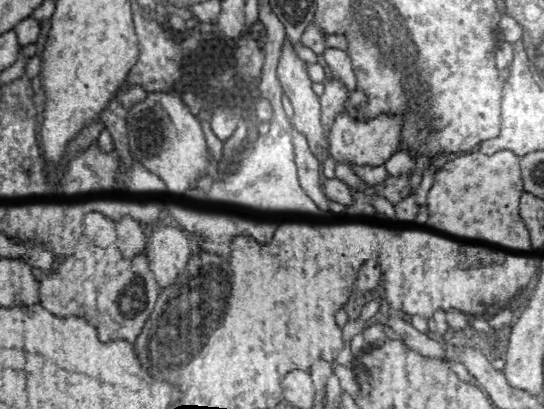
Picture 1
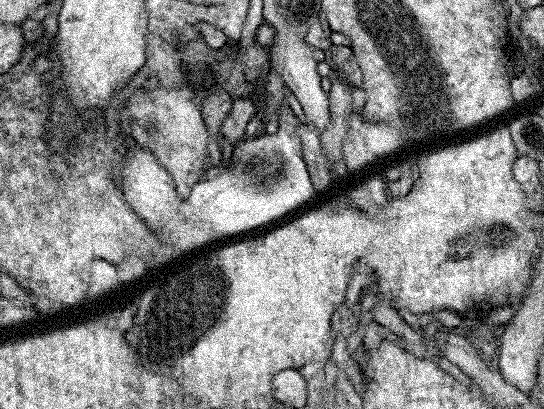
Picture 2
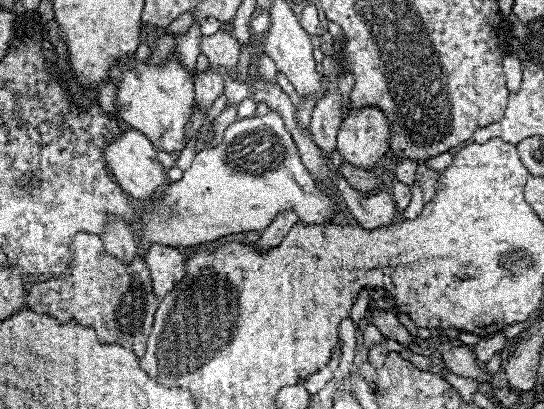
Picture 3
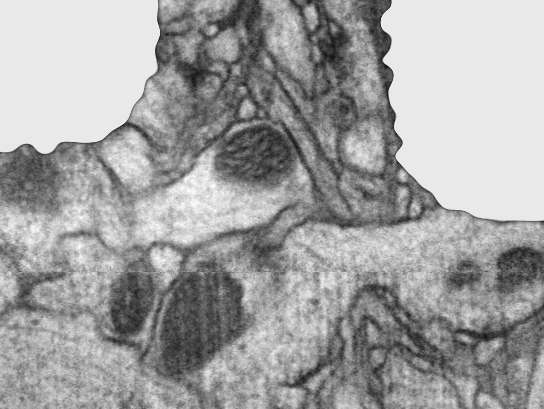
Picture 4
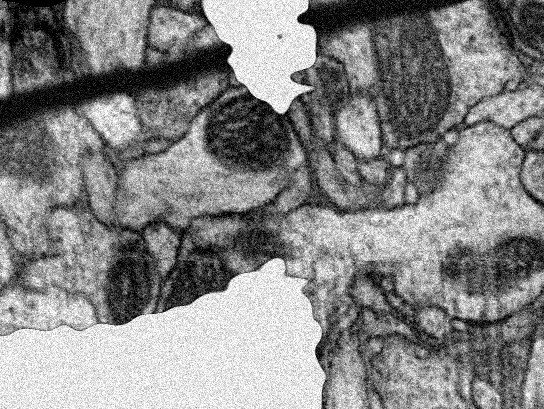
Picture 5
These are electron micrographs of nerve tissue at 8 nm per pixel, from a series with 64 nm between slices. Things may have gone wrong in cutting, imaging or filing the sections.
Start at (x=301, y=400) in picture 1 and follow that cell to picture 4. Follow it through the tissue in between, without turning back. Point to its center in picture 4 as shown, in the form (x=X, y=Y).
(x=289, y=399)

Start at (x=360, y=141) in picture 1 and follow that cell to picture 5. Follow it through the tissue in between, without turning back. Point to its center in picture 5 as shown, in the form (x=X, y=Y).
(x=358, y=127)

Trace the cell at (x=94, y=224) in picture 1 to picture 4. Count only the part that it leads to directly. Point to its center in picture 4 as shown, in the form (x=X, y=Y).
(x=76, y=247)

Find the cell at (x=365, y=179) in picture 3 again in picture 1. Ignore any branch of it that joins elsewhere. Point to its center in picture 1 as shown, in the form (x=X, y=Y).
(x=337, y=191)

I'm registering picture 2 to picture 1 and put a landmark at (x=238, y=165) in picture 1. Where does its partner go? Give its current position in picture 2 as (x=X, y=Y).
(x=247, y=164)

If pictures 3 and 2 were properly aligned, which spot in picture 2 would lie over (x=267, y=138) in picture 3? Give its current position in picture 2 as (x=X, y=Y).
(x=276, y=159)

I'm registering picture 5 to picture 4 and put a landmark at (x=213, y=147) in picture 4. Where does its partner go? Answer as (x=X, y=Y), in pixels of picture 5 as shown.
(x=204, y=115)

